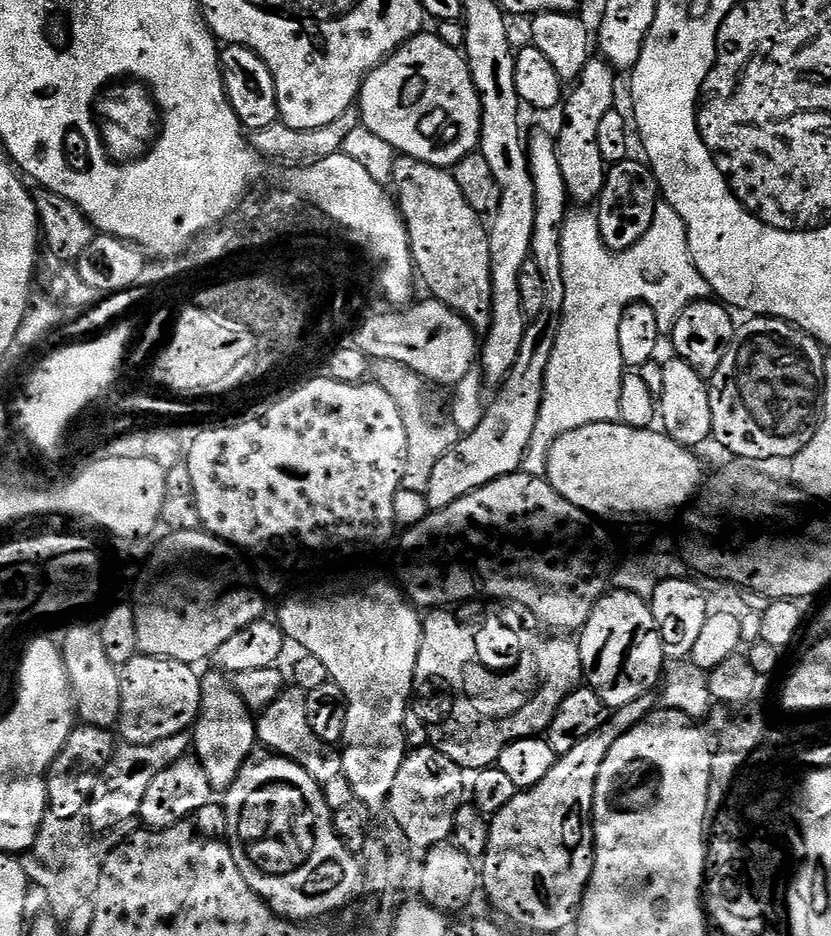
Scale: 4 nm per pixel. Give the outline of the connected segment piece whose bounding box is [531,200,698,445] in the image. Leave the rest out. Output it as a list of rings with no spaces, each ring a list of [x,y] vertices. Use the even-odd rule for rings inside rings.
[[[659,201],[648,232],[632,248],[624,251],[612,251],[604,244],[595,211],[576,211],[580,212],[573,216],[571,213],[565,219],[560,234],[566,298],[560,329],[546,366],[542,406],[531,441],[533,445],[543,445],[557,429],[577,418],[592,418],[597,414],[611,413],[608,412],[611,408],[612,411],[619,409],[622,378],[626,371],[618,340],[619,320],[624,308],[637,298],[643,298],[658,309],[659,327],[671,329],[676,320],[676,299],[680,291],[698,276],[692,265],[688,228],[667,201]]]

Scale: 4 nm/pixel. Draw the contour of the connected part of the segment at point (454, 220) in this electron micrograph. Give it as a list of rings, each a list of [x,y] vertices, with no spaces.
[[[401,155],[395,161],[391,183],[396,184],[394,199],[408,225],[408,241],[412,243],[412,263],[415,271],[424,279],[435,299],[444,301],[449,308],[456,309],[469,324],[487,325],[492,311],[492,271],[490,270],[490,242],[485,221],[480,221],[481,213],[472,208],[463,196],[451,171],[435,168],[421,160]]]

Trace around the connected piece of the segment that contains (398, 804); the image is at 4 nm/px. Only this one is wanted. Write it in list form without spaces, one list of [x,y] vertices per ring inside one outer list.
[[[431,746],[413,749],[405,757],[388,796],[387,809],[391,821],[404,832],[411,855],[422,858],[451,839],[456,816],[464,804],[464,776],[462,768]]]

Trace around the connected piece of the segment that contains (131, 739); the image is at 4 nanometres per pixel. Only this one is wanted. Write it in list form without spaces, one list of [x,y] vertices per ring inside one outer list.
[[[137,654],[130,662],[119,665],[120,689],[122,690],[122,706],[120,707],[120,723],[118,732],[130,744],[149,744],[162,742],[162,738],[170,738],[179,732],[188,732],[196,723],[196,715],[200,713],[200,681],[201,673],[191,664],[183,664],[170,660],[167,656],[145,656]]]

